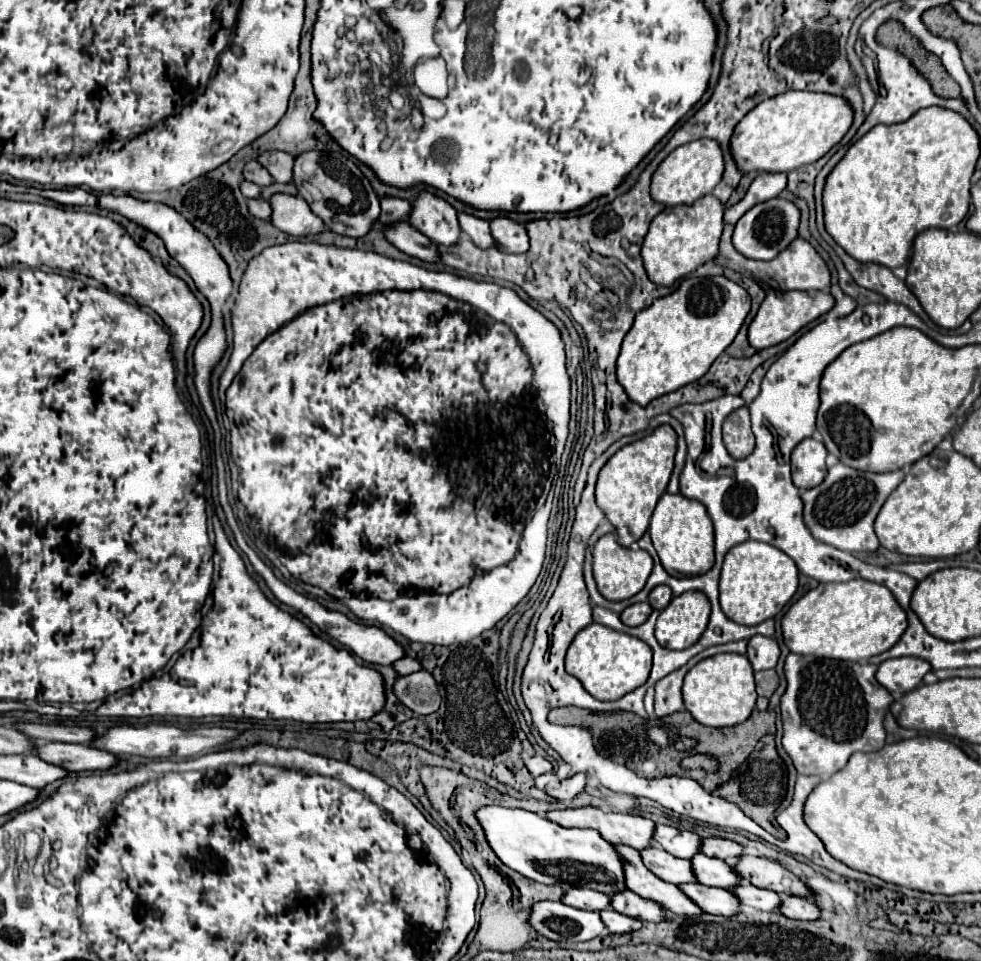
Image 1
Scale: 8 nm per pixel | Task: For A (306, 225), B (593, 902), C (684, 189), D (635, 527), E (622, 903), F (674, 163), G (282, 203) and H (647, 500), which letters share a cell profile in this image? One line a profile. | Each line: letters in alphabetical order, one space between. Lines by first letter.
A G
B
C F
D H
E

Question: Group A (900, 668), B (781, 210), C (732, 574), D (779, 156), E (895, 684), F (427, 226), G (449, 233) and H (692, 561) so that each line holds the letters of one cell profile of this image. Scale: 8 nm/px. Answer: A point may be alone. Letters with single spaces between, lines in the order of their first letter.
A E
B
C
D
F G
H

